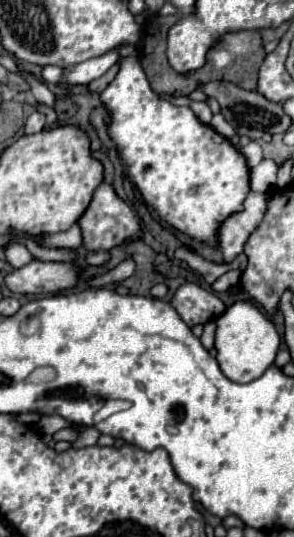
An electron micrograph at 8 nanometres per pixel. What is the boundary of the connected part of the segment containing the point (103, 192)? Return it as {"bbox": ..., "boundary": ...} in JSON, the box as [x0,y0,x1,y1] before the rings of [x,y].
{"bbox":[79,182,141,266],"boundary":[[[105,182],[95,190],[89,208],[87,208],[85,214],[79,218],[79,226],[81,226],[81,230],[83,230],[83,246],[91,250],[91,256],[87,258],[87,262],[93,264],[93,266],[99,266],[99,264],[103,264],[103,262],[109,258],[109,248],[121,244],[125,238],[137,240],[137,238],[141,236],[139,218],[137,218],[135,212],[115,194],[113,186],[105,184]]]}

